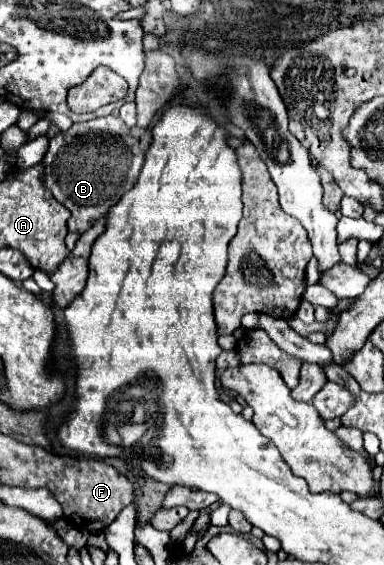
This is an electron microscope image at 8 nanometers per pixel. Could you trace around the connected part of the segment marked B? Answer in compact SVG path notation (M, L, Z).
M117 115L97 117L85 123L75 123L71 129L55 135L51 139L49 151L43 157L43 165L45 165L43 181L45 181L45 187L51 189L53 197L71 211L71 219L67 221L69 231L81 235L83 231L87 231L87 227L93 225L93 221L105 217L109 207L113 207L121 199L121 195L135 185L137 175L143 167L143 159L145 159L145 153L139 145L139 139Z

